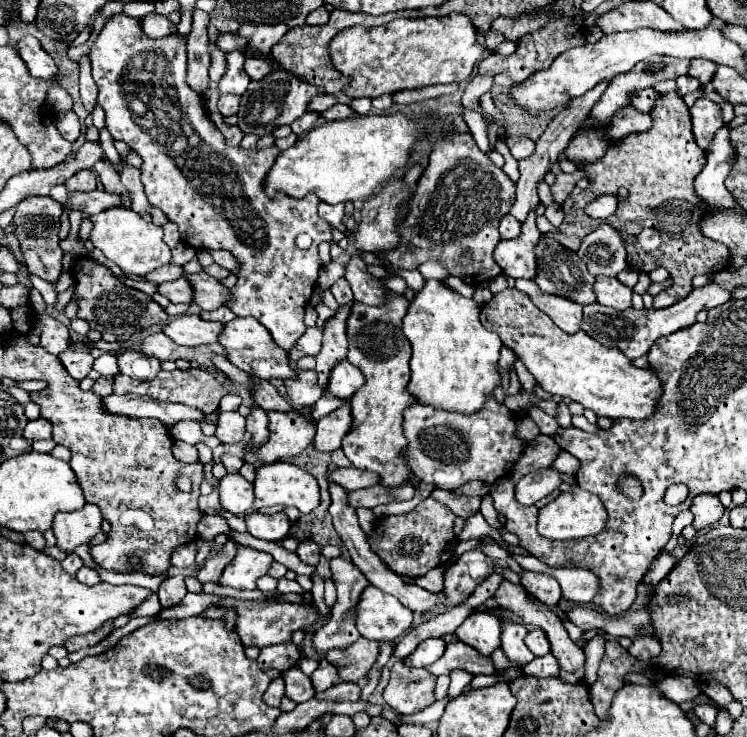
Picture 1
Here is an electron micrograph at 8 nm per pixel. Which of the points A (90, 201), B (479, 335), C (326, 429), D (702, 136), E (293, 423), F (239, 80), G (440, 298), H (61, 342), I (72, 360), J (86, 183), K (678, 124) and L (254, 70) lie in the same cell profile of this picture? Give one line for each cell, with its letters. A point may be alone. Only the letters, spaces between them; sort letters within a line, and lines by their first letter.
A
B G
C
D
E
F
H
I
J
K
L

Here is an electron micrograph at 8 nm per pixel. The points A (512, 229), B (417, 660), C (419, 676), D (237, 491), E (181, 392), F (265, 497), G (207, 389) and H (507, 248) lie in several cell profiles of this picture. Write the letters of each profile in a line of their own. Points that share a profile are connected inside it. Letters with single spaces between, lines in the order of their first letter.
A
B
C
D
E G
F
H

